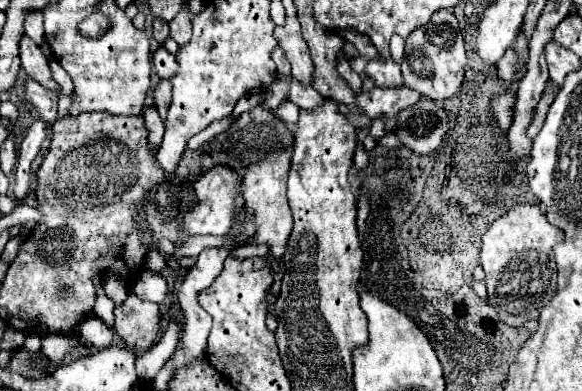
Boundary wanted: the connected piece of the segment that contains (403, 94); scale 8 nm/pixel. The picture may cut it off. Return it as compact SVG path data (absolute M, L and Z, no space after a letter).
M402 87L402 89L370 89L356 93L356 105L360 111L364 111L372 121L384 119L386 133L396 131L396 117L398 111L404 111L406 107L412 107L418 103L420 95L414 89Z

